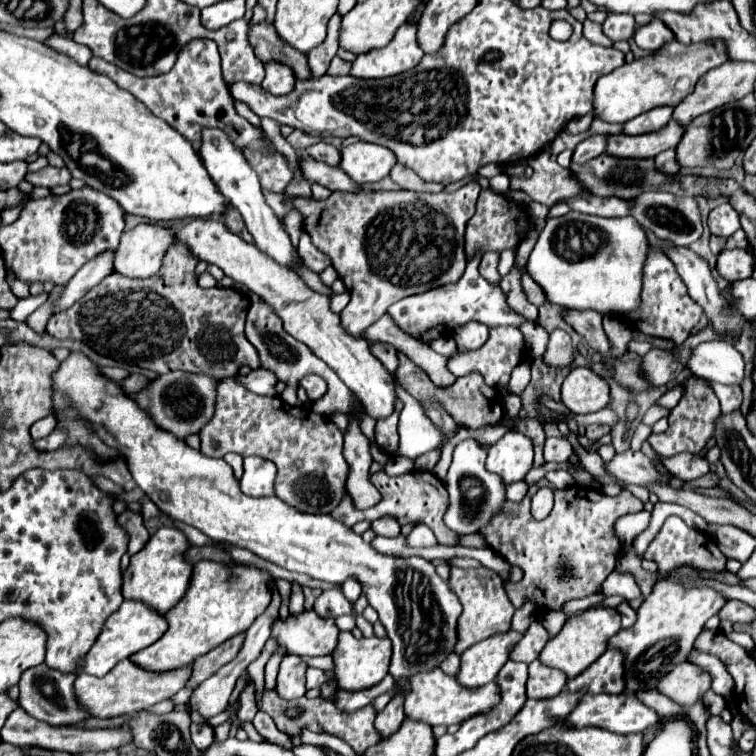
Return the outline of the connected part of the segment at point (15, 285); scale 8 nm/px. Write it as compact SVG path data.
M7 271L6 280L12 292L21 300L30 295L29 284L15 277L11 271Z

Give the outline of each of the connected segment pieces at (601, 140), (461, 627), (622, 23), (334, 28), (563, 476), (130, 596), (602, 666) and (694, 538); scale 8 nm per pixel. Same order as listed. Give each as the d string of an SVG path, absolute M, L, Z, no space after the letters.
M588 136L586 140L582 140L576 150L574 150L574 156L572 156L572 162L574 164L586 164L588 160L600 156L604 152L604 146L606 146L606 136Z
M452 566L448 586L458 596L460 604L464 608L458 618L458 628L456 628L456 634L458 634L458 642L454 648L456 654L462 654L466 648L474 646L480 640L486 640L494 634L502 634L502 632L510 630L514 604L508 600L508 594L504 592L504 582L494 570L484 568L484 566L474 568L474 570L464 570L464 568Z
M608 14L602 28L604 28L604 34L608 38L612 38L614 42L630 40L634 36L636 22L634 22L634 16L628 16L628 14Z
M336 12L330 22L328 22L328 36L326 40L312 48L312 52L308 52L308 66L312 70L314 78L320 78L326 74L330 60L336 56L338 46L340 46L340 24L342 24L342 16Z
M564 470L548 472L548 476L546 476L546 478L548 478L548 480L550 480L550 484L552 484L552 486L556 486L556 488L566 488L566 486L572 486L572 484L574 484L572 476L570 476L568 472L564 472Z
M162 526L148 542L146 546L130 558L128 568L124 570L124 586L122 586L122 596L126 600L138 600L154 612L168 612L186 592L186 586L192 576L192 566L184 562L184 552L188 548L186 536L174 528L174 526Z
M608 648L592 666L588 666L580 676L568 680L568 692L582 692L586 690L588 694L620 694L624 690L624 668L622 668L622 654L614 648Z
M670 516L664 522L662 530L656 534L652 544L648 546L644 558L656 562L658 564L658 572L670 572L670 570L674 570L680 564L690 564L696 570L710 572L710 574L726 572L726 556L716 548L716 542L706 532L700 532L700 530L694 530L694 528L686 526L686 522L676 518L676 516Z

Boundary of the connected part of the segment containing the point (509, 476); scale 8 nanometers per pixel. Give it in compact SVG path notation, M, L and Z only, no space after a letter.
M508 430L496 444L488 450L486 468L504 478L506 484L524 480L534 464L532 440L520 432Z

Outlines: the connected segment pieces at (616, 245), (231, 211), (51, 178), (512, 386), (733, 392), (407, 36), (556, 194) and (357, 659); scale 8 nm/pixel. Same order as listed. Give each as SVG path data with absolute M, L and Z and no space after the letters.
M568 212L566 216L548 218L540 232L536 246L528 258L528 274L542 286L546 298L570 310L596 310L602 316L624 316L640 308L642 268L648 256L650 242L646 230L632 218L600 218L582 212Z
M228 204L228 212L224 212L224 216L220 216L220 220L222 220L234 234L238 234L240 238L244 238L246 242L254 242L252 236L250 236L250 232L246 230L244 218L236 212L236 208L234 208L232 204Z
M46 166L38 172L28 172L26 180L32 182L34 186L46 186L46 188L54 188L54 186L62 186L68 184L72 180L72 174L68 172L66 166L62 168L54 168L54 166Z
M525 361L514 368L511 374L510 384L508 384L510 394L520 395L529 384L531 379L530 367L530 363Z
M710 382L710 386L714 388L714 392L722 404L722 414L732 414L732 412L740 410L740 406L742 406L740 386L722 386L716 382Z
M406 22L388 46L358 56L352 64L350 74L356 78L396 76L414 68L422 56L424 52L420 52L420 44L416 44L416 26Z
M546 152L534 156L534 174L530 178L510 178L510 188L522 190L534 202L542 202L546 206L552 206L560 198L586 194L584 188L572 180L572 172L550 160Z
M340 632L340 640L336 646L336 652L332 652L334 658L334 676L338 690L346 692L358 692L372 688L388 674L388 664L392 656L392 644L388 638L360 638L356 640L352 632Z

